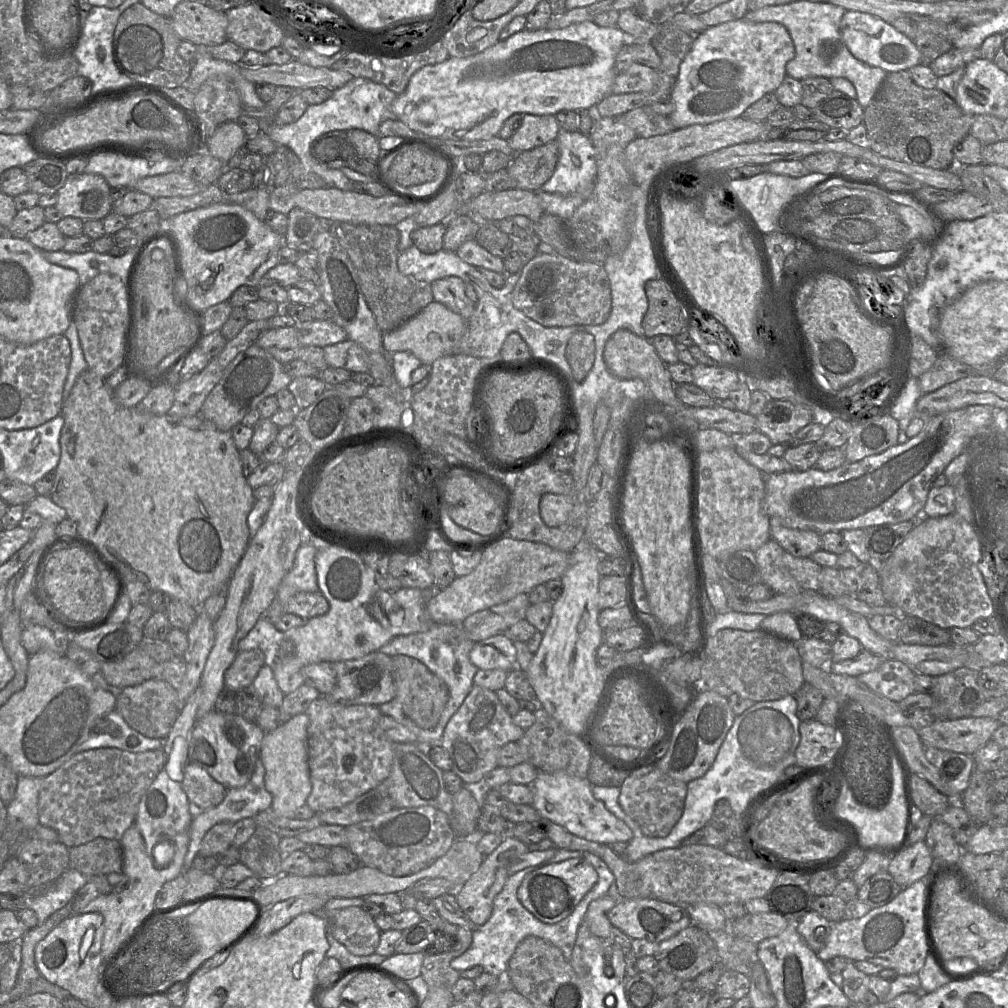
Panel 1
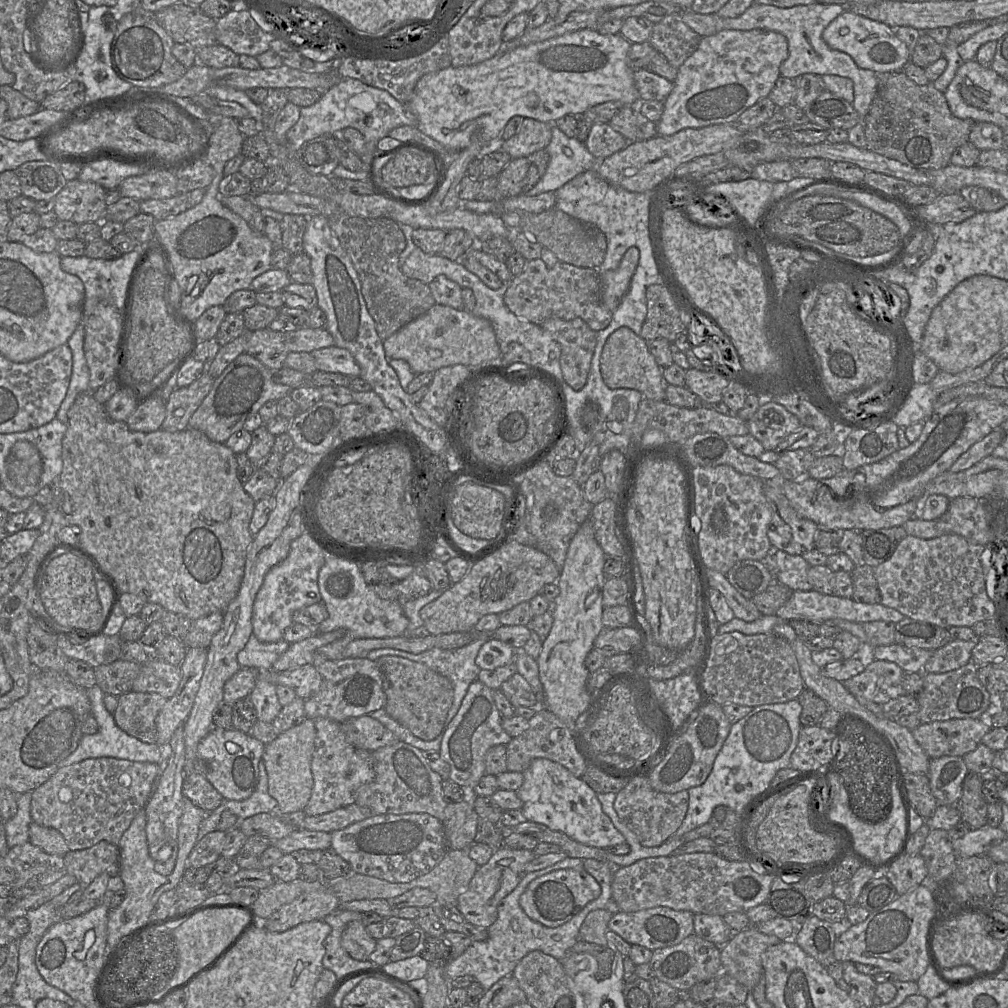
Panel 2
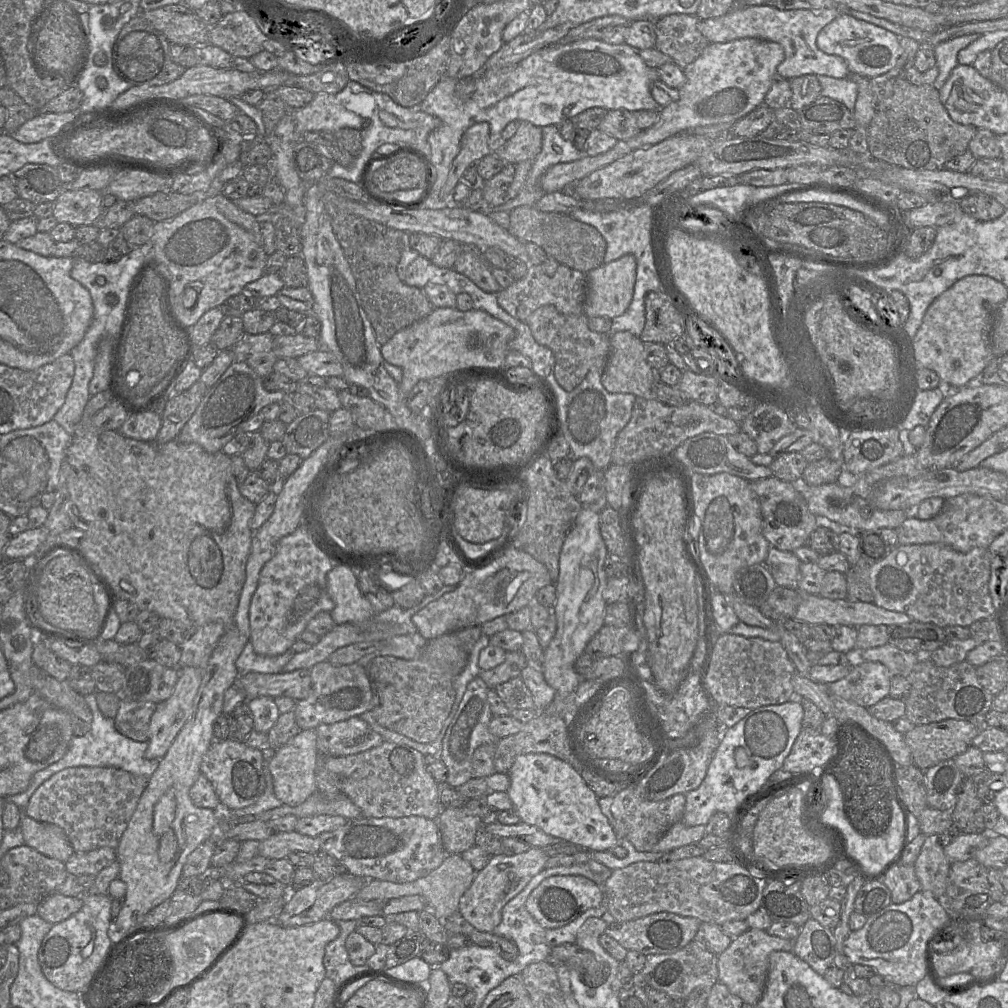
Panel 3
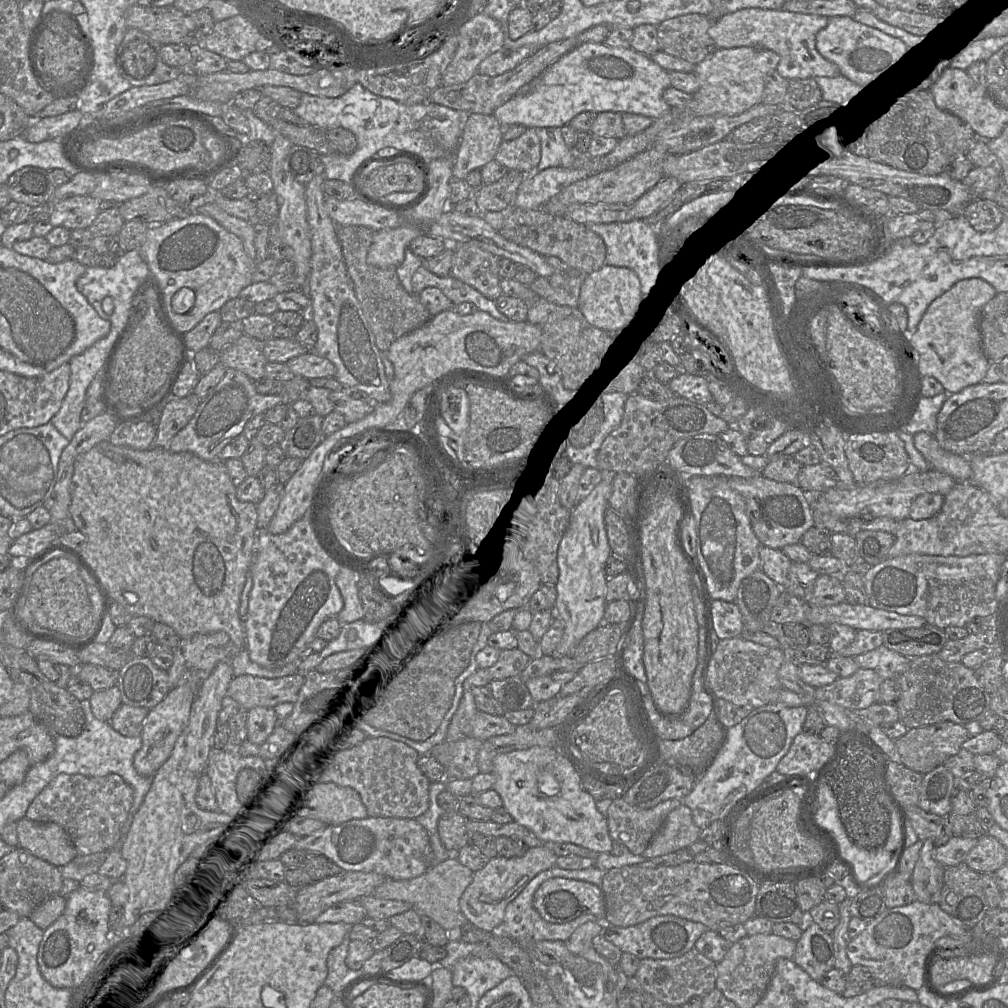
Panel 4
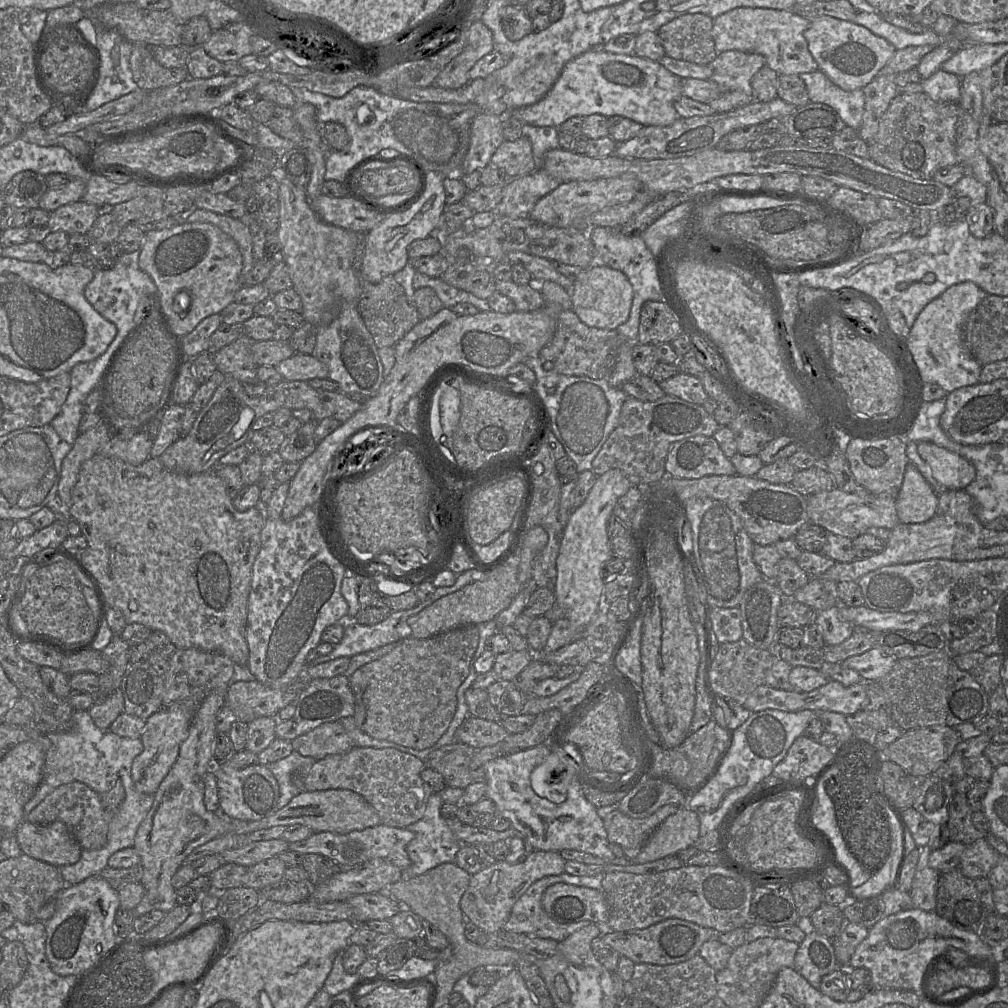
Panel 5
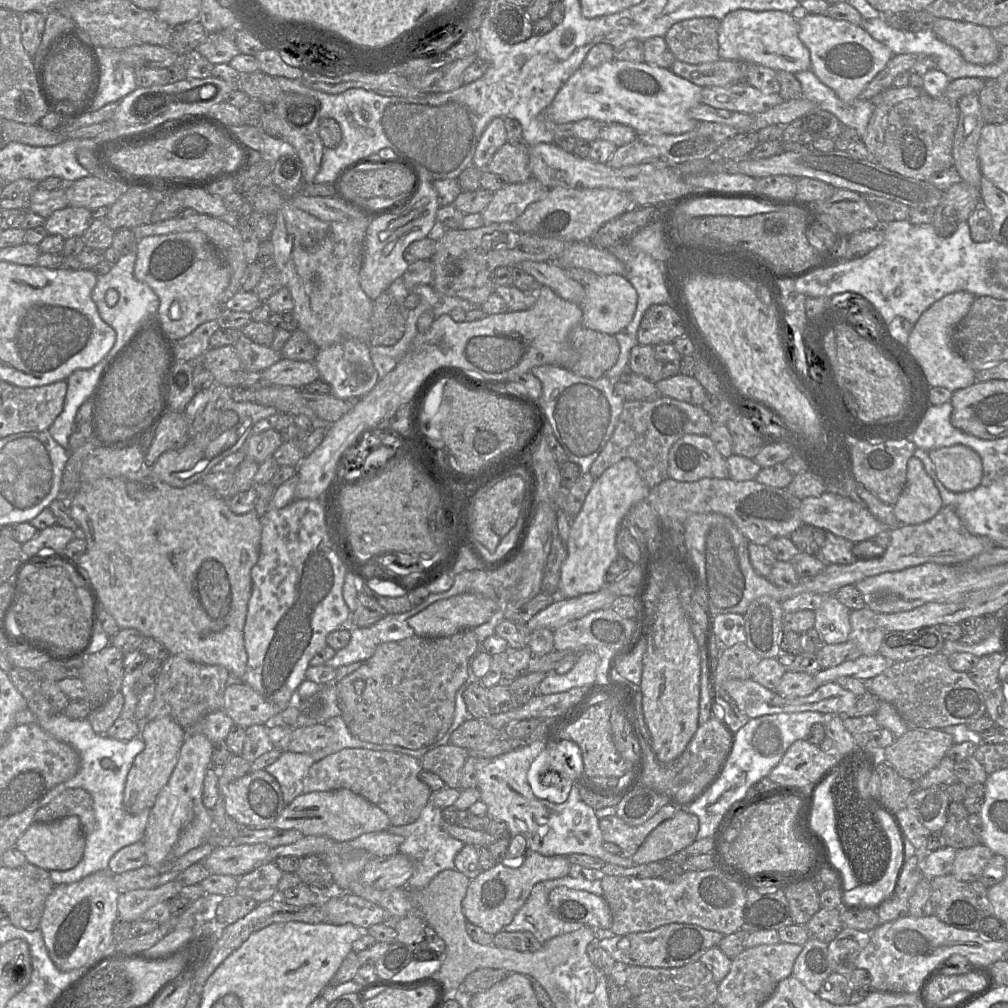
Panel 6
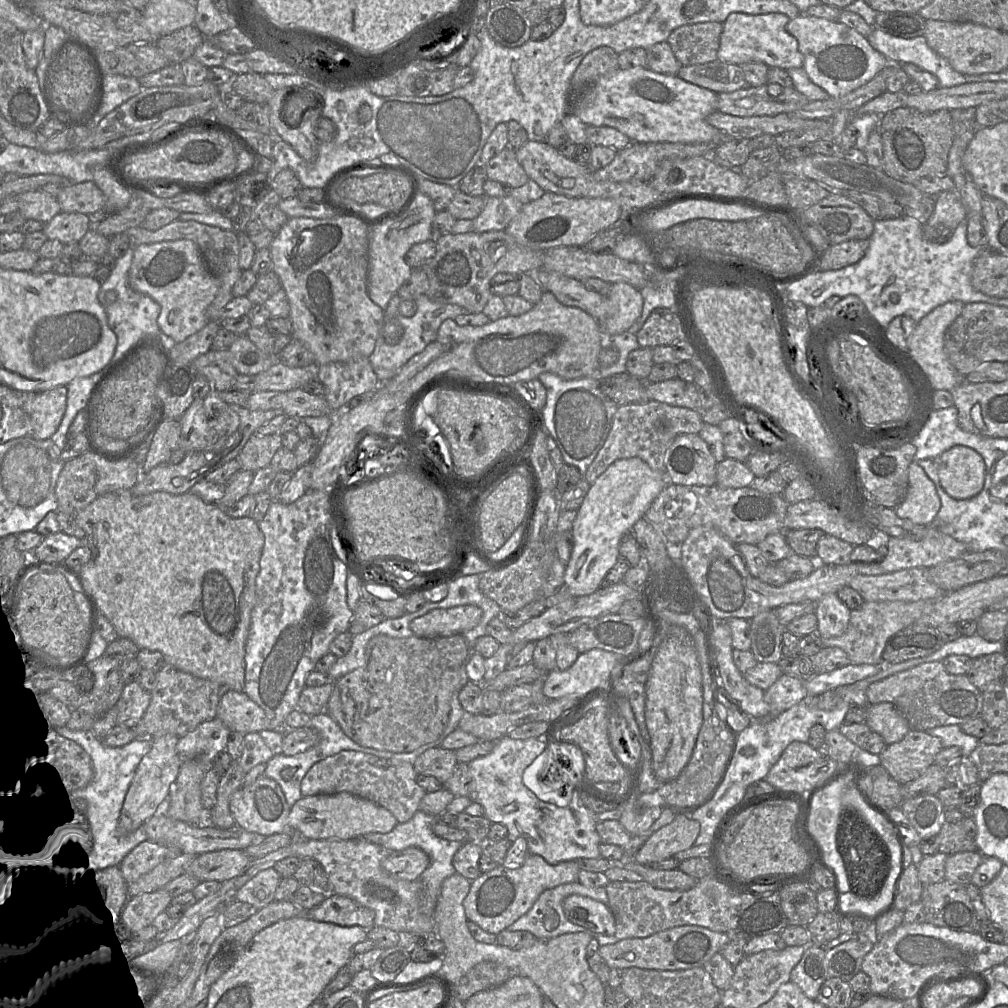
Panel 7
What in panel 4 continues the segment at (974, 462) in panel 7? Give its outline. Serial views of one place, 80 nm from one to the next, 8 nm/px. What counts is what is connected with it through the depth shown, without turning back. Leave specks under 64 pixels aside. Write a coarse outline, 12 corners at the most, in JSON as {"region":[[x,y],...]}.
{"region":[[927,432],[914,445],[931,469],[967,482],[969,459],[943,449]]}

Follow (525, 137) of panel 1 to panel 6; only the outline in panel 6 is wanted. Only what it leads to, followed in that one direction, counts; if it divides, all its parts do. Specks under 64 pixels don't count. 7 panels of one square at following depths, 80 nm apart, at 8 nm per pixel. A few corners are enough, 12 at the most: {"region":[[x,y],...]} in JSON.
{"region":[[505,143],[486,171],[508,183],[532,177],[529,146]]}

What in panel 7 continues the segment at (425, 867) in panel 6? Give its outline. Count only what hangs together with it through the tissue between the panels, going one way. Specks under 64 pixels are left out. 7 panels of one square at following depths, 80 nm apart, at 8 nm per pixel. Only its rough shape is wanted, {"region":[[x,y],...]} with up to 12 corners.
{"region":[[418,810],[386,834],[360,837],[389,851],[423,850],[423,912],[434,914],[463,845],[436,836],[436,817]]}

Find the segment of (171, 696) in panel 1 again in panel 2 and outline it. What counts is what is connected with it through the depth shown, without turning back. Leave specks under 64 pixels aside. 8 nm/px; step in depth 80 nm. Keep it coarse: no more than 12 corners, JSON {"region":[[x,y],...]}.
{"region":[[129,691],[117,697],[116,725],[156,743],[156,717],[167,699]]}

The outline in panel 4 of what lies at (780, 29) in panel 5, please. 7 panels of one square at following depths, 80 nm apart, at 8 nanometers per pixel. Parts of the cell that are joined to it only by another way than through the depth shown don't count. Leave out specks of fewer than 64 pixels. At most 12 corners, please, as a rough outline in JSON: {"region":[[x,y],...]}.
{"region":[[742,8],[713,20],[718,48],[779,54],[786,78],[834,77],[816,49],[829,17]]}

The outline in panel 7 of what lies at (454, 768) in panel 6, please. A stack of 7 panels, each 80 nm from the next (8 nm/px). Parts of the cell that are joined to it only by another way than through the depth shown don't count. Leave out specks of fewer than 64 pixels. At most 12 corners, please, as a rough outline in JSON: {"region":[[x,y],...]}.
{"region":[[437,747],[413,763],[418,775],[444,786],[457,764],[455,751]]}

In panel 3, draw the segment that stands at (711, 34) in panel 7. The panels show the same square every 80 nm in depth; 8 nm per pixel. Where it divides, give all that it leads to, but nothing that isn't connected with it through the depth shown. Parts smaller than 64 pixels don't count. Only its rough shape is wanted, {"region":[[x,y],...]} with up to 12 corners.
{"region":[[699,18],[655,20],[655,48],[684,69],[710,43]]}

